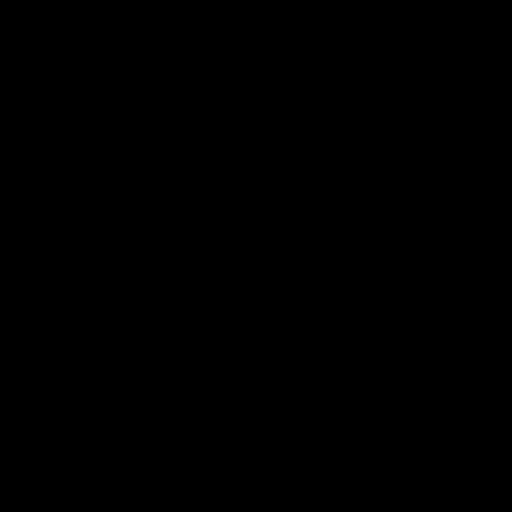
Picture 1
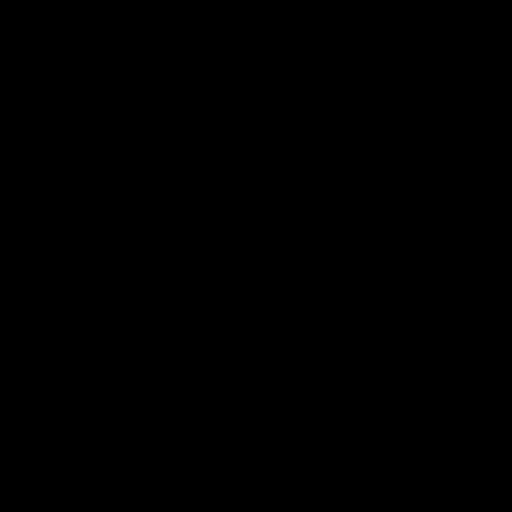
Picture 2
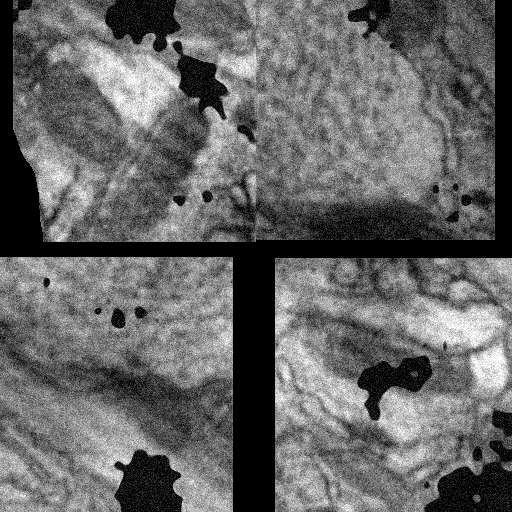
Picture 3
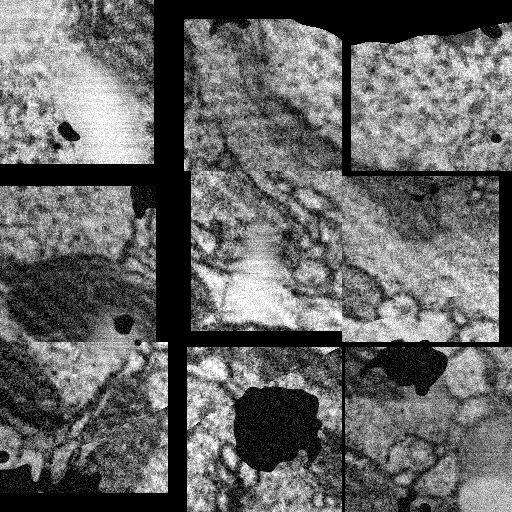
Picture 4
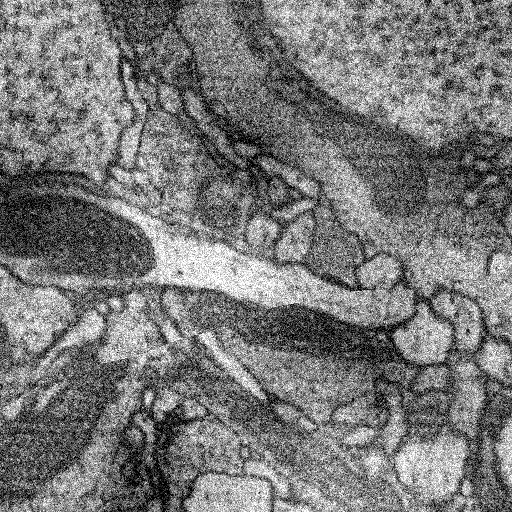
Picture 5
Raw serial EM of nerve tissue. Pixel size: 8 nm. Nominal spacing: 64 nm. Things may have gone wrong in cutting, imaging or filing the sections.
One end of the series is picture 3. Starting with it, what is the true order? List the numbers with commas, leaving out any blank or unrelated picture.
3, 4, 5

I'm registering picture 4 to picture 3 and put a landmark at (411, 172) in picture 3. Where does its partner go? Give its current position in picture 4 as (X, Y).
(111, 229)

